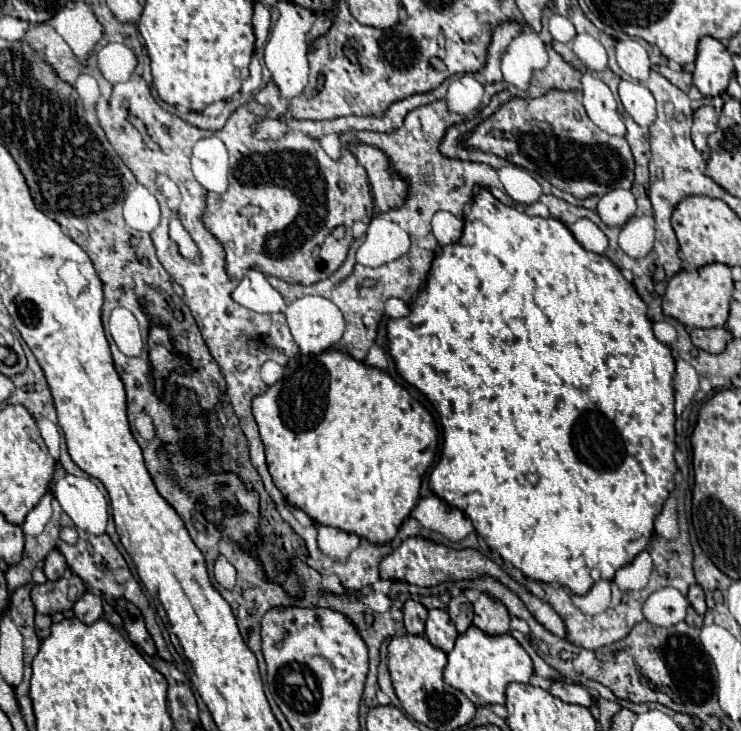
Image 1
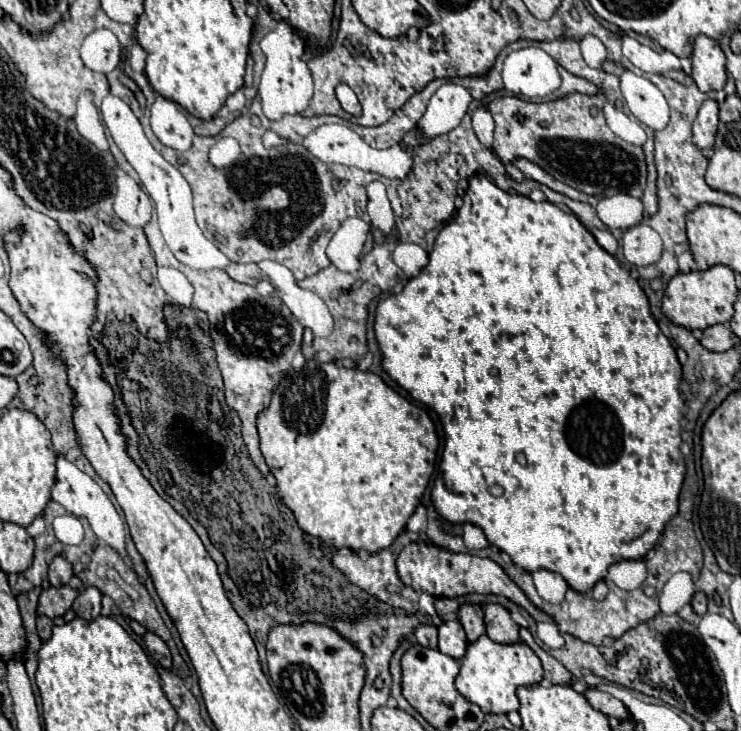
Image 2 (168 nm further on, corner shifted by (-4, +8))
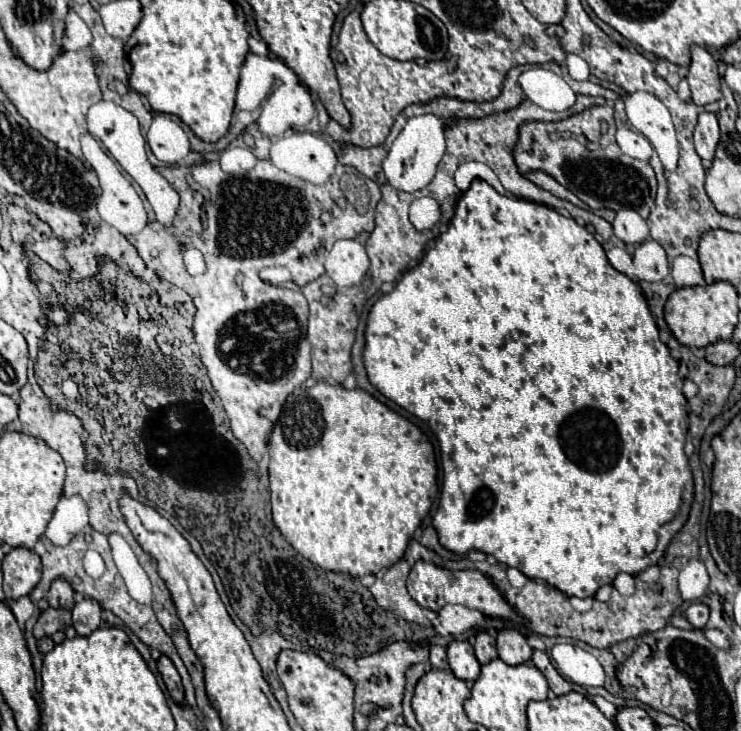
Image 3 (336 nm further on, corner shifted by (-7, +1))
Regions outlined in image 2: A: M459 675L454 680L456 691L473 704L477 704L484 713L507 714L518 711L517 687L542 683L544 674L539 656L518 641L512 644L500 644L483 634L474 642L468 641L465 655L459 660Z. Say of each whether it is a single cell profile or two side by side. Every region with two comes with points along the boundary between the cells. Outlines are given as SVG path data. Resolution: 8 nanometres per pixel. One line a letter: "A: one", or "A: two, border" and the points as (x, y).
A: one

